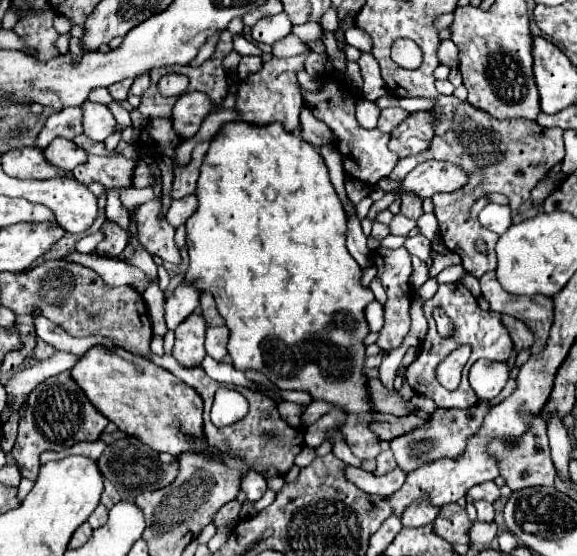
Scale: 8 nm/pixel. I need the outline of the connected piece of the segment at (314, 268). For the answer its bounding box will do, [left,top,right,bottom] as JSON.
[185,122,379,460]

